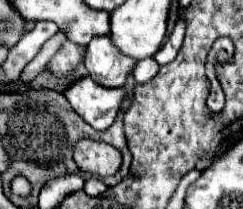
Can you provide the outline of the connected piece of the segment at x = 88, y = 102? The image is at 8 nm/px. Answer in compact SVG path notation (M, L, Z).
M89 76L75 80L63 90L71 108L95 130L107 130L121 106L123 88L103 88Z

